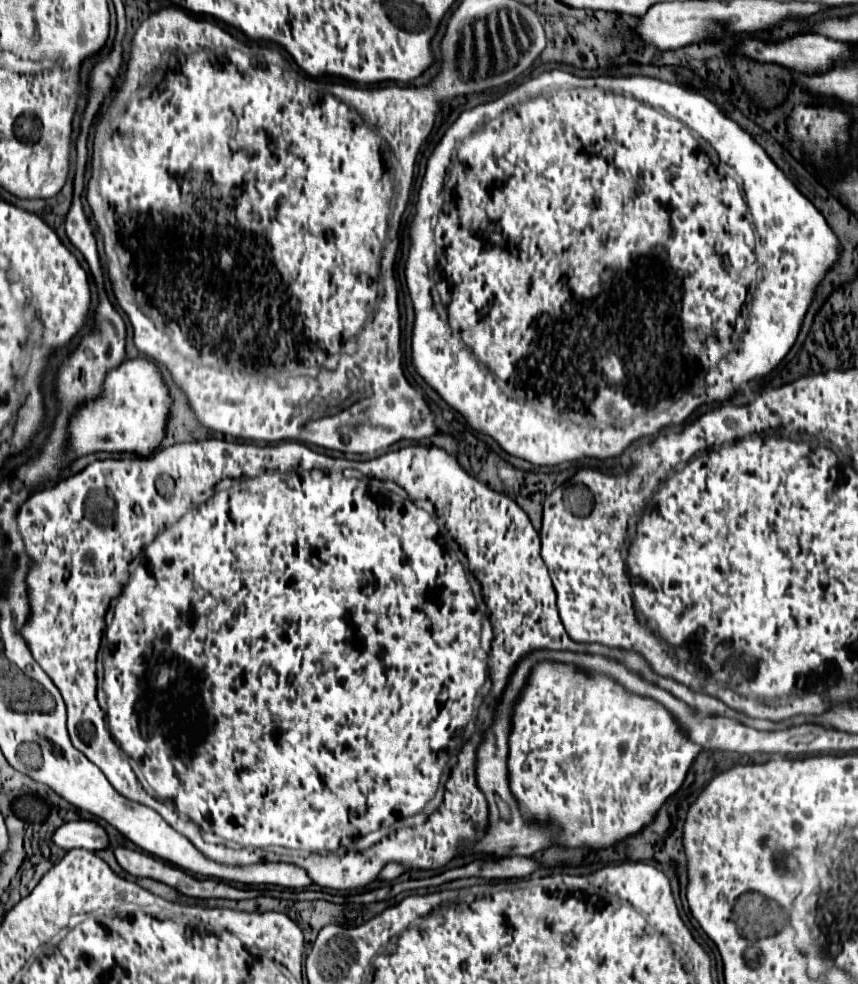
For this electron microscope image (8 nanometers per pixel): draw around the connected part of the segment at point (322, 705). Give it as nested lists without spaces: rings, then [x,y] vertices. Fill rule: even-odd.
[[[204,440],[204,442],[192,442],[192,444],[174,444],[174,446],[164,446],[164,448],[160,448],[160,450],[156,450],[156,452],[154,452],[154,456],[148,456],[148,458],[126,458],[126,460],[102,460],[102,462],[94,462],[94,464],[90,464],[90,466],[88,466],[88,468],[84,468],[84,470],[82,470],[82,472],[80,472],[80,474],[74,474],[74,476],[70,476],[70,478],[66,478],[66,480],[62,480],[62,482],[60,482],[60,484],[56,484],[56,486],[54,486],[54,488],[50,488],[50,490],[42,490],[42,492],[36,492],[36,494],[34,494],[34,496],[30,496],[30,498],[28,498],[28,500],[26,500],[26,502],[24,502],[24,506],[22,506],[22,508],[20,508],[20,514],[18,514],[18,530],[20,530],[20,534],[22,534],[22,538],[24,538],[24,544],[26,544],[26,550],[28,550],[28,556],[30,556],[30,558],[32,558],[32,566],[42,566],[42,568],[44,568],[44,566],[48,566],[48,570],[54,570],[54,572],[52,572],[52,574],[54,574],[54,576],[56,576],[56,574],[58,574],[58,580],[26,580],[26,584],[28,584],[28,598],[30,598],[30,608],[32,608],[32,612],[30,612],[30,620],[28,620],[28,624],[26,624],[26,626],[24,626],[24,628],[22,628],[22,636],[24,636],[24,638],[26,638],[26,642],[28,642],[28,646],[30,646],[30,650],[32,650],[32,654],[34,654],[34,660],[36,660],[36,662],[38,662],[38,664],[40,664],[40,668],[42,668],[42,670],[44,670],[44,672],[46,672],[46,674],[48,674],[48,676],[50,676],[50,678],[52,678],[52,682],[54,682],[54,684],[56,684],[56,688],[58,688],[58,690],[60,690],[60,692],[62,692],[62,698],[64,698],[64,702],[66,702],[66,708],[68,708],[68,732],[70,732],[70,740],[72,740],[72,744],[74,744],[74,748],[78,748],[78,750],[80,750],[80,752],[82,752],[82,754],[84,754],[84,756],[86,756],[86,758],[88,758],[88,760],[90,760],[90,762],[94,762],[94,764],[96,764],[96,766],[98,766],[98,768],[100,768],[100,770],[102,770],[102,772],[104,772],[104,776],[106,776],[106,778],[108,778],[108,782],[110,782],[110,784],[112,784],[112,786],[114,786],[114,790],[116,790],[116,792],[120,792],[120,794],[122,794],[122,796],[126,796],[126,798],[130,798],[130,800],[136,800],[136,802],[140,802],[140,804],[146,804],[146,806],[150,806],[150,808],[154,808],[154,810],[156,810],[156,812],[158,812],[158,813],[159,813],[159,814],[162,814],[162,816],[164,816],[164,818],[166,818],[166,820],[168,820],[168,822],[170,822],[170,825],[171,825],[171,826],[172,826],[172,824],[174,824],[174,822],[176,822],[176,818],[174,818],[174,816],[176,816],[176,814],[180,814],[180,816],[182,816],[182,818],[186,818],[186,820],[190,820],[190,822],[192,822],[192,824],[196,824],[196,826],[198,826],[198,832],[196,832],[196,834],[192,834],[192,836],[190,836],[190,838],[189,838],[189,839],[190,839],[190,840],[191,840],[191,842],[192,842],[192,844],[194,844],[194,846],[196,846],[196,848],[198,848],[198,850],[200,850],[200,852],[202,852],[202,854],[204,854],[204,856],[206,856],[206,858],[210,858],[210,860],[218,860],[218,862],[224,862],[224,864],[240,864],[240,866],[246,866],[246,864],[254,864],[254,862],[286,862],[286,863],[291,863],[291,864],[296,864],[296,865],[297,865],[297,866],[300,866],[300,867],[301,867],[301,868],[304,868],[304,869],[305,869],[305,870],[306,870],[306,871],[307,871],[307,872],[308,872],[308,875],[309,875],[309,876],[310,876],[310,878],[311,878],[311,880],[312,880],[312,881],[313,881],[313,883],[315,883],[315,884],[318,884],[318,886],[324,886],[324,888],[334,888],[334,890],[362,890],[362,888],[366,888],[366,886],[368,886],[368,884],[372,884],[372,882],[374,882],[374,880],[376,880],[376,876],[378,876],[378,872],[380,872],[380,870],[382,870],[382,866],[384,866],[384,864],[388,864],[388,862],[392,862],[392,860],[394,860],[394,862],[402,862],[402,864],[406,864],[406,866],[408,866],[408,868],[410,868],[410,870],[430,870],[430,868],[442,868],[442,866],[446,866],[446,864],[448,864],[448,862],[450,862],[450,860],[452,860],[452,858],[454,858],[454,856],[456,856],[456,854],[458,854],[458,852],[460,852],[460,848],[462,848],[462,846],[470,846],[470,844],[474,844],[474,842],[478,842],[478,840],[480,840],[480,838],[482,838],[482,836],[484,836],[484,834],[486,834],[486,830],[488,830],[488,804],[486,804],[486,798],[484,798],[484,794],[482,794],[482,792],[480,792],[480,790],[478,790],[478,786],[476,786],[476,775],[475,775],[475,763],[476,763],[476,752],[477,752],[477,748],[478,748],[478,746],[479,746],[479,745],[480,745],[480,744],[481,744],[481,742],[482,742],[482,738],[483,738],[483,736],[482,736],[482,735],[483,735],[483,734],[484,734],[484,732],[485,732],[485,731],[486,731],[486,730],[487,730],[487,729],[488,729],[488,727],[490,727],[490,724],[492,724],[492,716],[494,716],[494,708],[496,708],[496,704],[498,704],[498,703],[499,703],[499,701],[500,701],[500,699],[501,699],[501,697],[502,697],[502,693],[503,693],[503,691],[504,691],[504,686],[506,686],[506,682],[508,682],[508,678],[510,678],[510,672],[512,672],[512,670],[514,670],[514,664],[516,664],[516,662],[518,662],[518,660],[520,660],[520,658],[522,658],[522,656],[524,656],[524,654],[528,654],[528,652],[530,652],[530,650],[538,650],[538,648],[550,648],[550,650],[574,650],[574,652],[594,652],[594,654],[604,654],[604,656],[608,656],[608,658],[612,658],[612,656],[610,656],[610,648],[606,648],[606,646],[604,646],[604,644],[574,644],[574,642],[572,642],[572,640],[570,640],[570,636],[566,636],[566,630],[564,630],[564,628],[562,628],[562,622],[560,622],[560,616],[558,616],[558,608],[556,608],[556,592],[554,592],[554,588],[552,588],[552,580],[550,580],[550,576],[548,576],[548,570],[546,570],[546,566],[544,566],[544,560],[542,560],[542,556],[540,556],[540,536],[538,536],[538,532],[536,532],[536,530],[534,530],[534,526],[532,526],[532,524],[530,524],[530,520],[528,520],[528,516],[526,516],[526,512],[524,512],[524,510],[522,510],[522,508],[520,508],[520,506],[518,506],[518,504],[516,504],[516,502],[514,502],[514,500],[512,500],[512,498],[508,498],[508,496],[504,496],[504,494],[498,494],[498,492],[494,492],[494,490],[490,490],[490,488],[488,488],[488,486],[486,486],[486,484],[482,484],[482,482],[480,482],[480,480],[476,480],[476,478],[474,478],[474,476],[470,476],[470,474],[468,474],[468,472],[466,472],[466,470],[464,470],[464,468],[462,468],[462,466],[460,466],[460,464],[458,464],[458,460],[456,460],[456,458],[454,458],[454,456],[452,456],[452,454],[448,454],[448,452],[444,452],[444,450],[442,450],[442,448],[436,448],[436,446],[430,446],[430,448],[426,448],[426,446],[406,446],[406,448],[402,448],[402,450],[396,450],[396,452],[386,452],[386,454],[382,454],[382,456],[378,456],[378,458],[374,458],[374,460],[366,460],[366,461],[363,461],[363,462],[362,462],[362,461],[351,461],[351,460],[348,460],[348,459],[346,459],[346,458],[334,458],[334,457],[330,457],[330,456],[328,456],[328,455],[325,455],[325,454],[321,454],[321,453],[318,453],[318,452],[316,452],[316,451],[314,451],[314,450],[312,450],[312,449],[311,449],[311,448],[309,448],[309,447],[308,447],[308,446],[306,446],[306,445],[305,445],[305,444],[303,444],[303,443],[300,443],[300,442],[297,442],[297,441],[281,441],[281,442],[278,442],[278,443],[274,443],[274,444],[271,444],[271,445],[269,445],[269,444],[268,444],[268,445],[266,445],[266,446],[264,446],[264,447],[262,447],[262,446],[258,446],[258,445],[255,445],[255,444],[252,444],[252,443],[247,443],[247,442],[237,442],[237,441],[232,441],[232,442],[229,442],[229,441],[226,441],[226,440]],[[226,478],[232,478],[232,480],[238,480],[238,484],[234,484],[234,486],[232,486],[232,488],[228,488],[228,490],[220,490],[220,492],[216,492],[216,490],[214,490],[214,488],[216,488],[216,484],[220,484],[220,482],[222,482],[222,480],[226,480]],[[372,478],[376,478],[376,479],[378,479],[378,480],[392,480],[392,482],[396,482],[396,484],[398,484],[398,486],[400,486],[400,488],[404,488],[404,490],[406,490],[406,492],[408,492],[408,496],[410,496],[410,494],[420,494],[420,500],[424,500],[424,498],[428,498],[428,500],[430,500],[430,502],[432,502],[432,504],[434,504],[434,510],[435,510],[435,516],[436,516],[436,520],[434,520],[434,518],[432,518],[432,516],[430,516],[430,514],[426,514],[426,512],[424,512],[424,510],[418,510],[418,508],[416,508],[416,506],[412,506],[412,504],[410,504],[410,502],[402,502],[402,504],[400,504],[400,502],[396,502],[396,498],[394,498],[394,496],[392,496],[392,494],[372,494],[372,492],[370,492],[370,488],[368,488],[368,482],[366,482],[366,480],[372,480]],[[440,536],[442,536],[442,537],[443,537],[443,538],[444,538],[444,540],[445,540],[445,542],[447,542],[447,543],[449,543],[449,542],[453,542],[453,541],[454,541],[454,542],[456,542],[456,544],[458,544],[458,546],[460,546],[460,548],[462,548],[462,552],[464,552],[464,554],[466,554],[466,557],[465,557],[465,555],[464,555],[464,554],[463,554],[463,553],[461,553],[461,554],[459,554],[459,559],[460,559],[460,560],[461,560],[461,561],[463,561],[463,562],[464,562],[464,563],[463,563],[463,564],[467,564],[467,563],[468,563],[468,568],[470,568],[470,572],[472,572],[472,574],[474,574],[474,576],[473,576],[473,575],[471,575],[471,576],[470,576],[470,577],[474,577],[474,578],[476,578],[476,580],[478,580],[478,584],[480,584],[480,594],[482,594],[482,598],[484,598],[484,601],[483,601],[483,600],[482,600],[482,599],[481,599],[481,598],[480,598],[480,597],[479,597],[479,603],[478,603],[478,605],[477,605],[477,607],[476,607],[476,598],[474,598],[474,592],[472,592],[472,588],[470,588],[470,584],[468,584],[468,572],[466,572],[466,568],[464,568],[464,566],[462,566],[462,564],[460,564],[460,560],[458,560],[458,556],[456,556],[456,552],[454,552],[454,550],[452,550],[452,548],[448,548],[448,546],[446,546],[446,544],[444,544],[444,542],[440,542]],[[144,546],[146,546],[146,556],[144,556],[144,566],[142,566],[142,562],[140,562],[140,564],[138,564],[138,568],[136,568],[136,570],[134,570],[134,574],[130,574],[130,576],[128,576],[128,582],[126,582],[126,568],[128,568],[128,564],[130,564],[130,562],[132,562],[132,560],[134,560],[134,556],[136,556],[136,554],[138,554],[138,552],[142,552],[142,548],[144,548]],[[114,596],[118,596],[118,598],[116,598],[116,606],[114,606],[114,620],[112,620],[112,624],[110,624],[110,628],[108,628],[108,630],[106,630],[106,640],[108,640],[108,648],[110,648],[110,652],[112,652],[112,654],[110,654],[110,656],[104,656],[104,690],[103,690],[103,687],[102,687],[102,688],[101,688],[101,689],[98,689],[98,690],[97,690],[97,693],[96,693],[96,656],[98,656],[98,648],[100,648],[100,640],[102,640],[102,630],[104,630],[104,618],[106,618],[106,610],[108,610],[108,606],[110,606],[110,602],[112,602],[112,598],[114,598]],[[486,608],[488,608],[488,612],[490,612],[490,620],[489,620],[489,619],[483,619],[483,620],[482,620],[482,626],[483,626],[483,627],[482,627],[482,634],[481,634],[481,647],[482,647],[482,648],[480,648],[480,618],[482,618],[482,614],[480,614],[480,612],[476,612],[476,609],[477,609],[477,610],[478,610],[478,611],[481,611],[481,612],[483,612],[483,613],[485,613],[485,614],[486,614],[486,611],[487,611],[487,609],[486,609]],[[484,651],[486,651],[486,652],[489,652],[489,651],[490,651],[490,654],[488,654],[488,672],[489,672],[489,675],[490,675],[490,680],[491,680],[491,681],[492,681],[492,689],[491,689],[491,695],[490,695],[490,696],[486,696],[486,697],[484,697],[484,698],[483,698],[483,703],[482,703],[482,705],[481,705],[481,707],[480,707],[480,708],[479,708],[479,709],[478,709],[478,716],[477,716],[477,722],[476,722],[476,727],[477,727],[477,728],[476,728],[476,732],[475,732],[475,733],[474,733],[474,734],[473,734],[473,735],[472,735],[472,733],[473,733],[473,732],[474,732],[474,731],[475,731],[475,721],[474,721],[474,720],[471,720],[471,721],[470,721],[470,722],[469,722],[469,724],[468,724],[468,720],[470,720],[470,716],[472,716],[472,712],[474,712],[474,706],[472,706],[472,704],[474,704],[474,696],[476,696],[476,692],[478,692],[478,688],[480,688],[480,686],[482,686],[482,684],[484,684],[484,680],[486,680],[486,652],[484,652]],[[107,694],[108,694],[108,722],[110,722],[110,732],[112,732],[112,735],[111,735],[111,733],[110,733],[110,732],[106,732],[106,728],[108,728],[108,726],[106,726],[106,716],[105,716],[105,715],[106,715],[106,713],[105,713],[105,711],[104,711],[104,710],[102,710],[102,708],[101,708],[101,707],[105,707],[105,708],[107,708]],[[458,736],[459,736],[459,737],[460,737],[460,738],[465,738],[465,739],[466,739],[466,738],[469,738],[469,739],[468,739],[468,740],[466,740],[466,741],[465,741],[465,743],[464,743],[464,745],[463,745],[463,746],[462,746],[462,748],[461,748],[461,749],[460,749],[460,751],[459,751],[459,753],[458,753],[458,764],[456,764],[456,763],[453,763],[453,762],[456,762],[456,761],[455,761],[455,760],[456,760],[456,759],[455,759],[455,756],[456,756],[456,754],[457,754],[457,751],[456,751],[456,750],[448,750],[448,748],[450,748],[450,746],[452,746],[452,744],[458,744],[458,742],[460,742],[460,740],[458,740]],[[446,752],[448,752],[448,756],[449,756],[449,758],[450,758],[450,759],[449,759],[449,763],[448,763],[448,767],[452,767],[452,766],[454,766],[454,765],[455,765],[455,764],[456,764],[456,766],[454,766],[454,768],[452,768],[452,772],[450,772],[450,778],[448,778],[448,781],[447,781],[447,782],[446,782],[446,784],[445,784],[445,794],[444,794],[444,797],[443,797],[443,801],[442,801],[442,803],[441,803],[441,805],[440,805],[440,807],[439,807],[439,808],[438,808],[438,812],[434,812],[434,813],[433,813],[433,814],[431,814],[431,815],[430,815],[430,816],[428,816],[428,817],[427,817],[427,818],[426,818],[426,819],[424,819],[424,820],[421,820],[421,817],[422,817],[422,816],[421,816],[421,815],[423,815],[423,814],[419,814],[419,815],[414,815],[414,816],[403,816],[403,815],[401,815],[401,814],[400,814],[400,808],[402,808],[402,806],[406,806],[406,808],[410,808],[410,814],[418,814],[418,812],[422,812],[422,810],[424,810],[424,804],[426,804],[426,802],[428,802],[428,800],[430,800],[430,798],[432,798],[432,796],[434,796],[434,794],[436,794],[436,790],[438,790],[438,784],[440,784],[440,776],[442,776],[442,770],[444,770],[444,766],[446,766],[446,760],[448,760],[448,756],[446,756]]]

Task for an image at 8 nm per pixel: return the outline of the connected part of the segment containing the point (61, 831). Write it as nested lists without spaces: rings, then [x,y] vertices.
[[[76,820],[60,826],[54,834],[54,844],[72,850],[72,848],[86,848],[86,850],[106,850],[110,846],[106,830],[92,822],[92,820]]]

